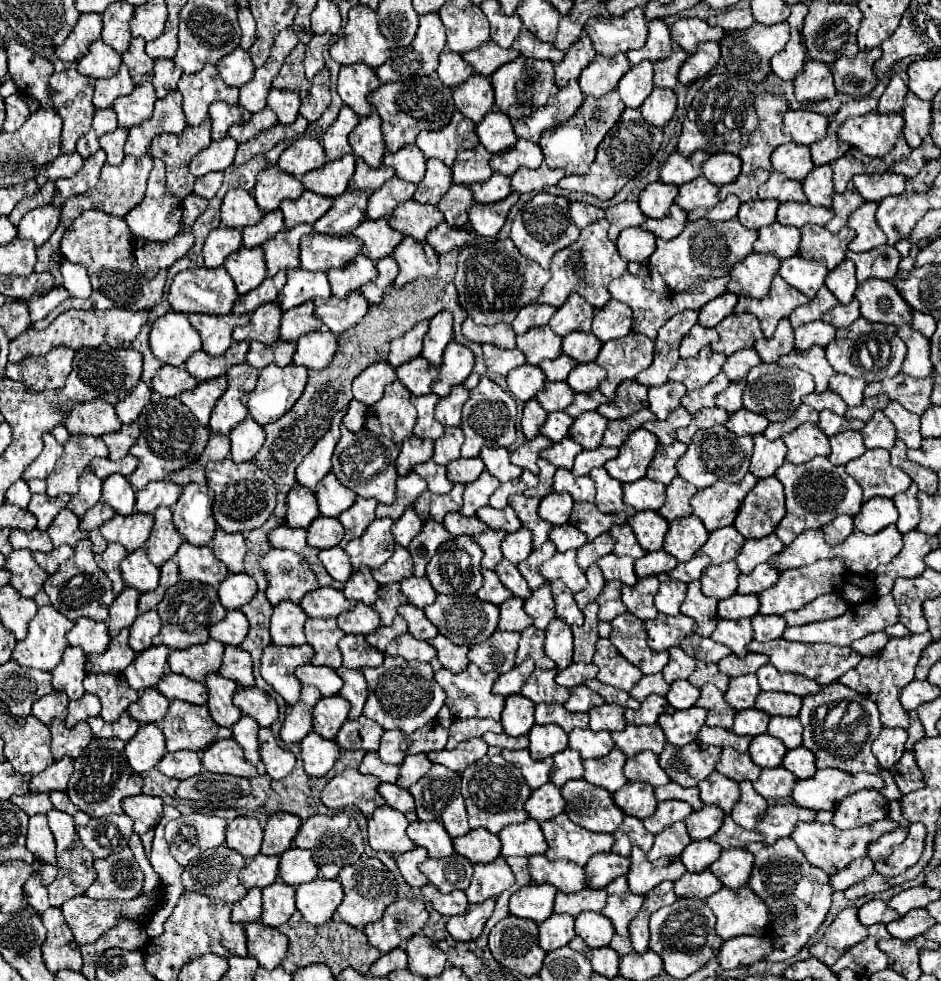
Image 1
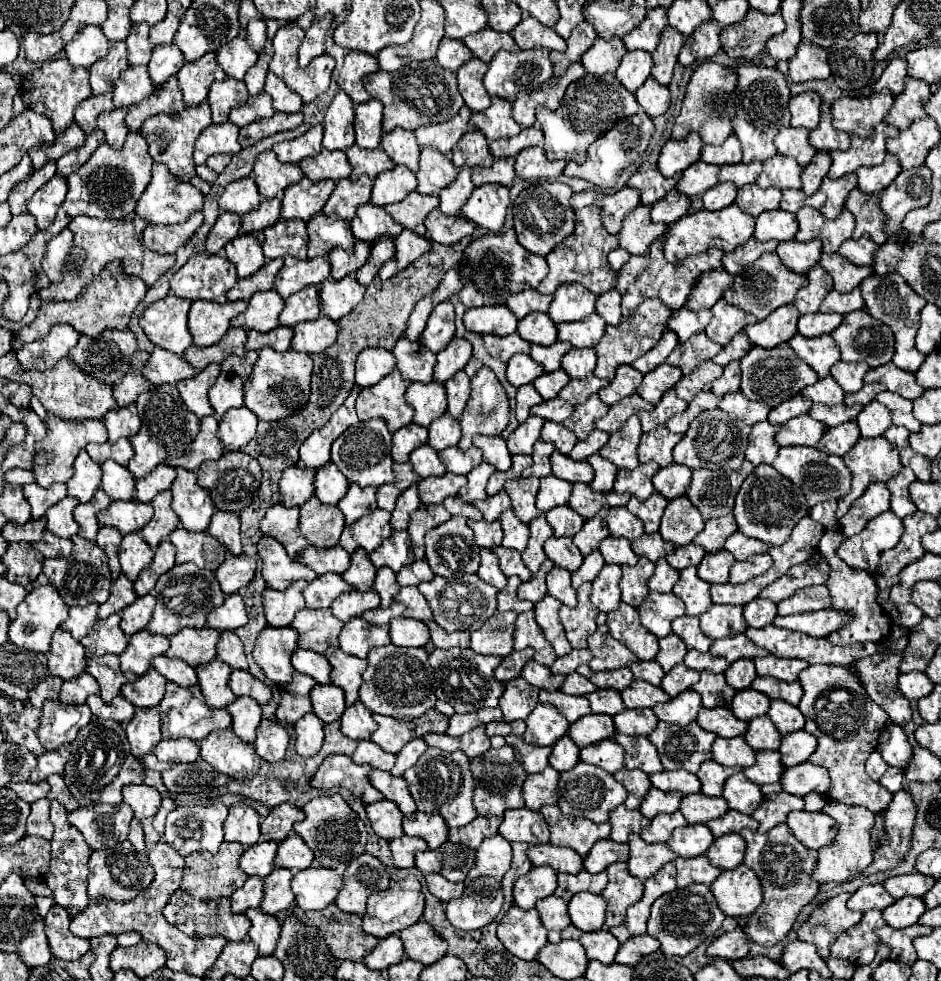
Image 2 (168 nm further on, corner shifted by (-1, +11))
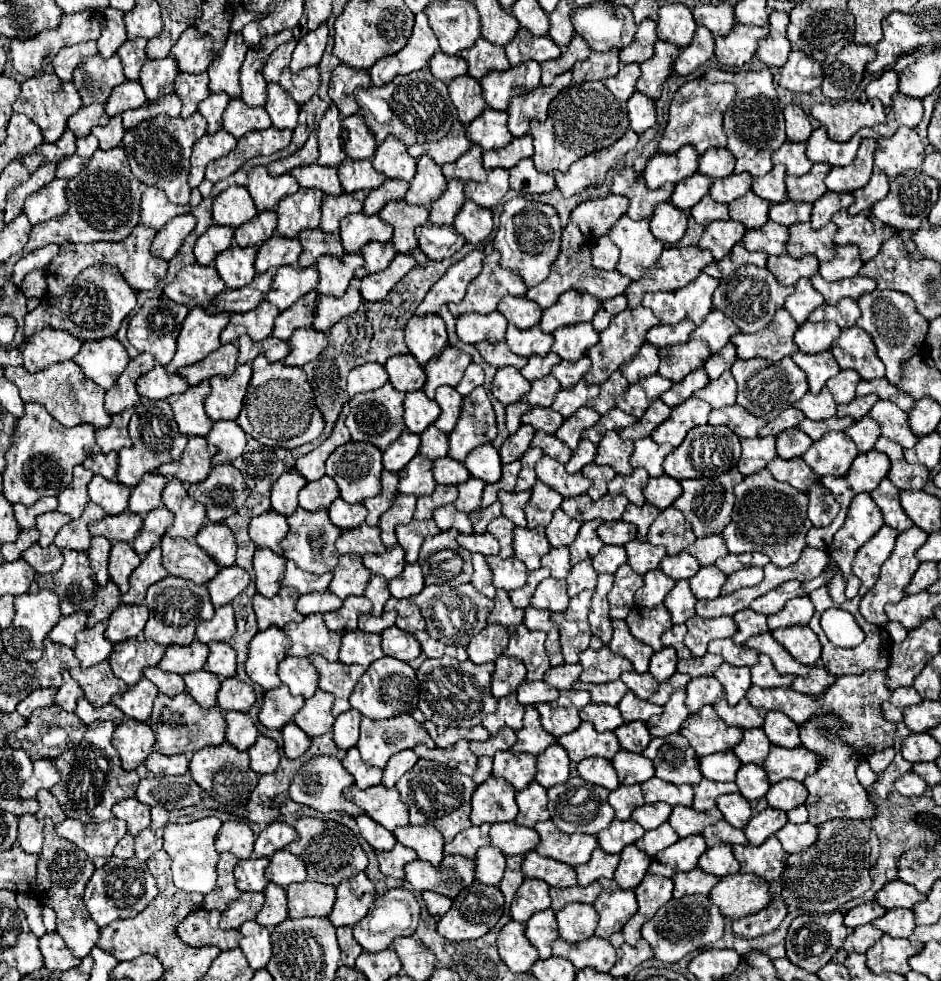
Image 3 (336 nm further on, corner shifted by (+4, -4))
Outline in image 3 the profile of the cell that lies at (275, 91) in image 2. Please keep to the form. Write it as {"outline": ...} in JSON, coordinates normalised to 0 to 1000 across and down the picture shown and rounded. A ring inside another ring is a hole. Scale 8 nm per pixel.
{"outline":[[[287,84],[285,86],[285,102],[283,102],[283,108],[281,108],[289,120],[289,128],[291,130],[306,130],[306,133],[312,133],[315,126],[317,126],[317,106],[304,98],[304,94]]]}

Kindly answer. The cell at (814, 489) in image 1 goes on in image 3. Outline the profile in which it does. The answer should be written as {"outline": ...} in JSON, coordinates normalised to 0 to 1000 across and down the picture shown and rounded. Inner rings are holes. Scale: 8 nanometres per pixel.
{"outline":[[[823,467],[816,473],[818,483],[829,489],[829,491],[837,491],[840,495],[844,495],[850,502],[859,502],[861,493],[865,493],[869,489],[869,485],[865,485],[863,477],[859,477],[859,473],[854,473],[852,467],[844,467],[844,469],[831,469],[831,467]]]}

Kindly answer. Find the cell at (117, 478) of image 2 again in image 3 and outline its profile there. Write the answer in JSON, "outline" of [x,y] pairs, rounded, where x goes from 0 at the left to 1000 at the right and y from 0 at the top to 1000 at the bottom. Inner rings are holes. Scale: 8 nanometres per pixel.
{"outline":[[[100,485],[98,491],[94,493],[94,504],[100,514],[111,518],[113,524],[130,524],[136,518],[138,497],[123,489],[113,489],[111,485]]]}

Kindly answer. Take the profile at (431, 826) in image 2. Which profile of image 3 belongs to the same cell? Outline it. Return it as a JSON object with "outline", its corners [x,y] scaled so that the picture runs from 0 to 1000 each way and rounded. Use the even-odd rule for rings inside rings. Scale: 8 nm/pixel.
{"outline":[[[434,840],[434,842],[421,844],[419,852],[425,860],[442,866],[446,877],[453,877],[453,879],[465,883],[468,877],[472,875],[470,850],[459,840],[448,840],[448,842]]]}

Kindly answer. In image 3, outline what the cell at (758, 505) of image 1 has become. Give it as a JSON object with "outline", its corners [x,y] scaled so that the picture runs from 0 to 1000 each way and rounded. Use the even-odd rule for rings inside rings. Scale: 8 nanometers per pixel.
{"outline":[[[808,479],[799,485],[793,485],[782,495],[782,516],[778,522],[778,532],[769,538],[767,548],[772,550],[772,557],[778,565],[810,563],[818,567],[818,571],[825,577],[840,577],[850,569],[850,563],[857,559],[857,542],[863,538],[857,520],[859,520],[859,506],[854,502],[848,502],[846,497],[840,497],[840,493],[823,489],[823,485],[818,485],[816,479]]]}

